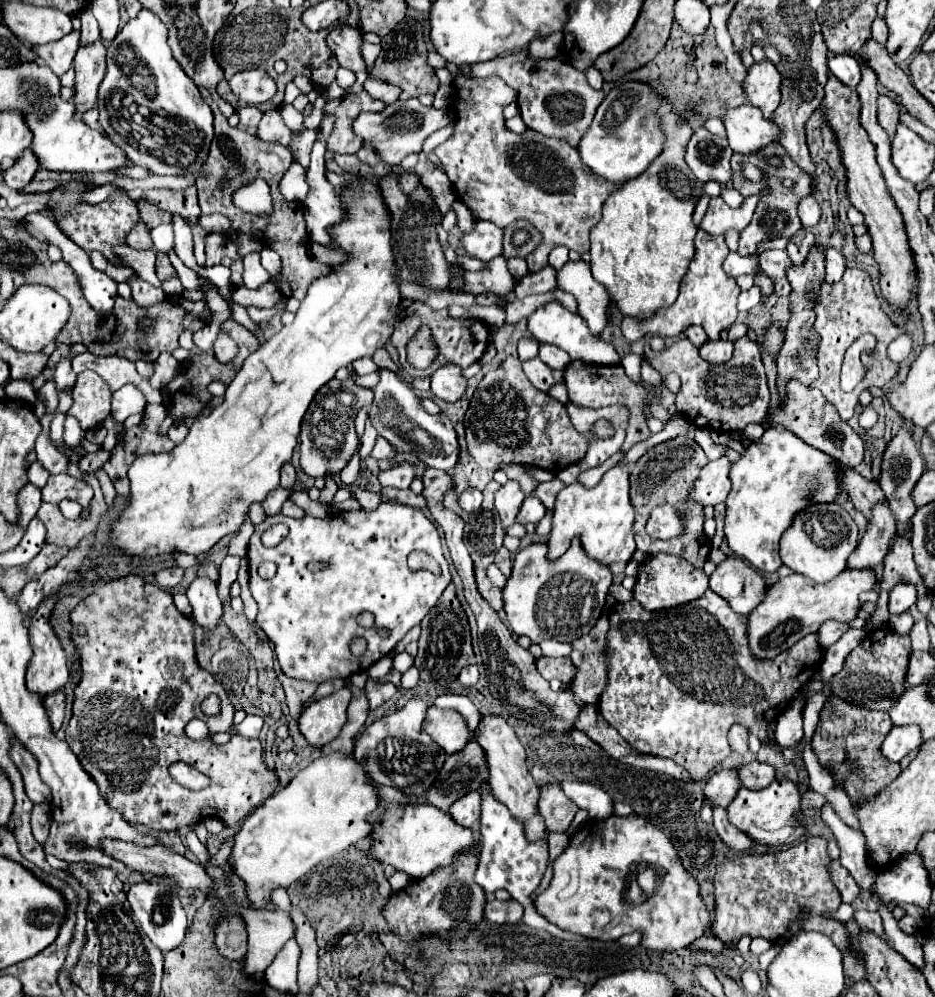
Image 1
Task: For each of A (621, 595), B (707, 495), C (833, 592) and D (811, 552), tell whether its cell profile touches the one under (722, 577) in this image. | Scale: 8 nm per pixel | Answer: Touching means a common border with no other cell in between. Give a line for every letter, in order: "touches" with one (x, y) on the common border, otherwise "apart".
A: apart
B: apart
C: touches (760, 602)
D: apart

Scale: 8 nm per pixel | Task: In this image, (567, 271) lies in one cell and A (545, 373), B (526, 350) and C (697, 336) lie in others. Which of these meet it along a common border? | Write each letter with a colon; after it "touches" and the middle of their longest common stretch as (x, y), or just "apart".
A: apart
B: apart
C: apart

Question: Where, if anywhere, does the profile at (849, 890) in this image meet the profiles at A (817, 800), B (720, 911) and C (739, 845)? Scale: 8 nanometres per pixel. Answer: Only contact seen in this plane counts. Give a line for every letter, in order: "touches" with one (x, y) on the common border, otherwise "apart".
A: apart
B: touches (833, 882)
C: apart

